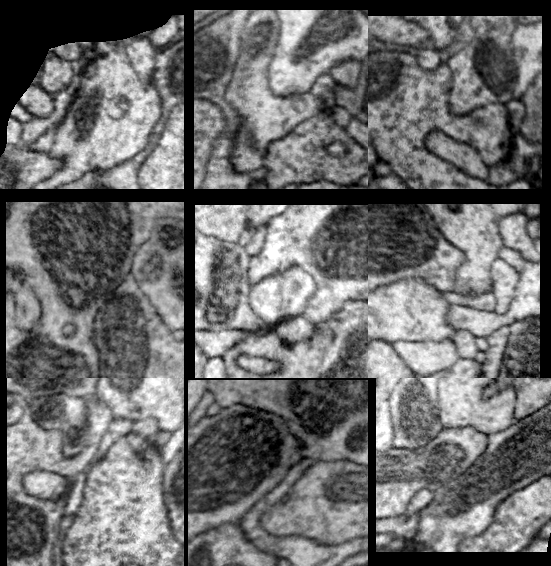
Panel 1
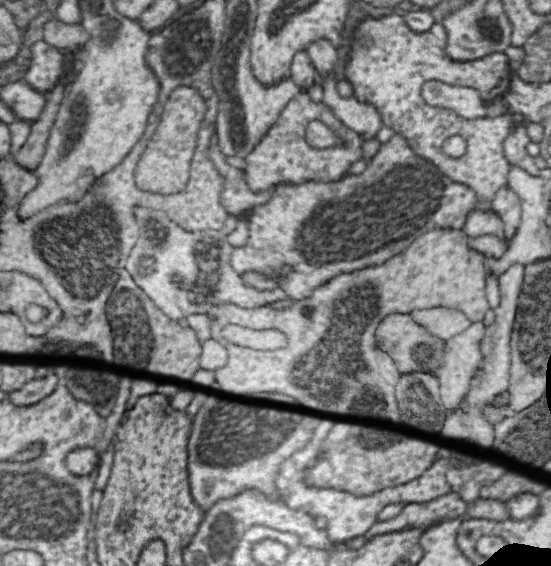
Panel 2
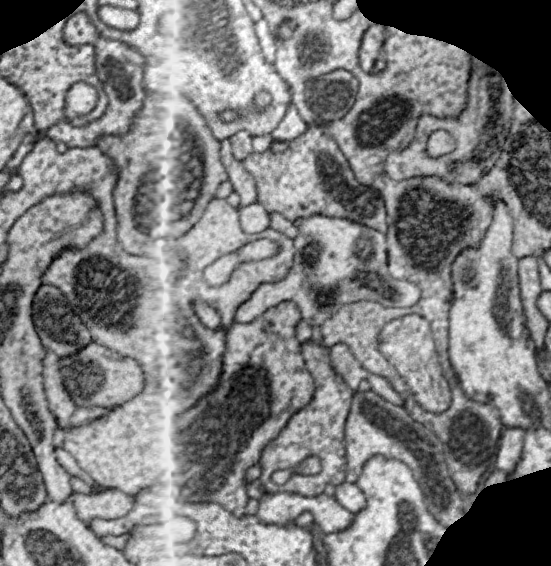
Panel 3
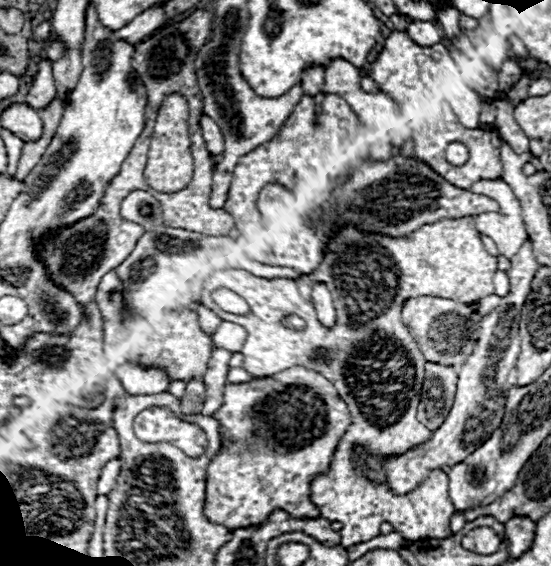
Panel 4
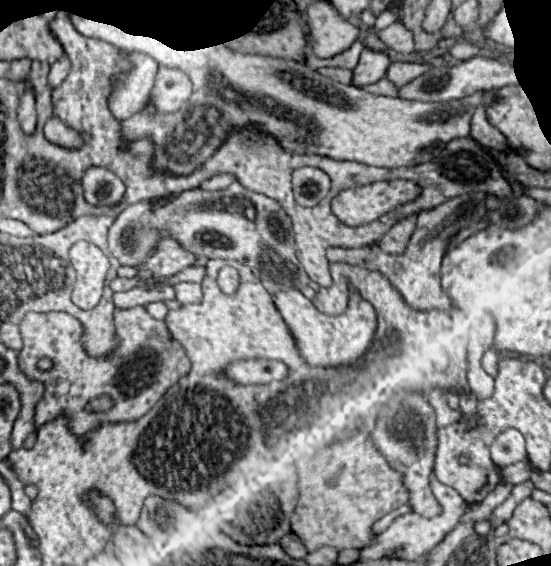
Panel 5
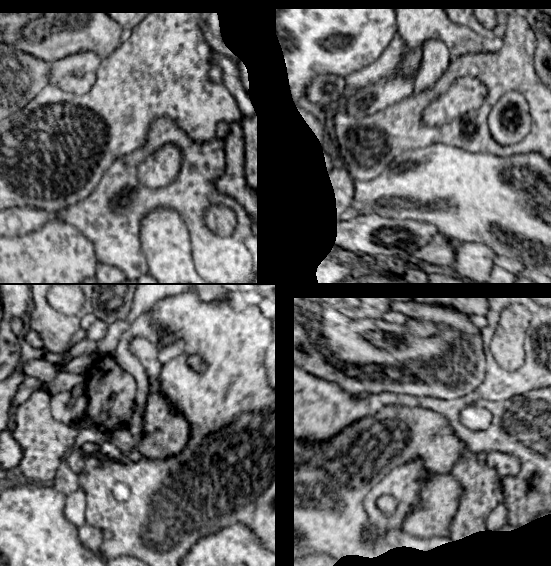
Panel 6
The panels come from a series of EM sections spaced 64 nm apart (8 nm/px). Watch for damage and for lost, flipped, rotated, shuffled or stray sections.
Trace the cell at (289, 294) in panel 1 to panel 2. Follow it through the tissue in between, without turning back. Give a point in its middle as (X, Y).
(254, 279)

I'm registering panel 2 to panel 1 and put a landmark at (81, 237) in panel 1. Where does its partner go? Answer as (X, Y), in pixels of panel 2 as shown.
(79, 245)

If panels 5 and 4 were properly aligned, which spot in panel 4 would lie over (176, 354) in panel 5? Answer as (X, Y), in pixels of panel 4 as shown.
(300, 376)

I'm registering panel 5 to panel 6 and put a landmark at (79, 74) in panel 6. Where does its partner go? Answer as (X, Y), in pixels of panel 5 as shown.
(157, 522)

